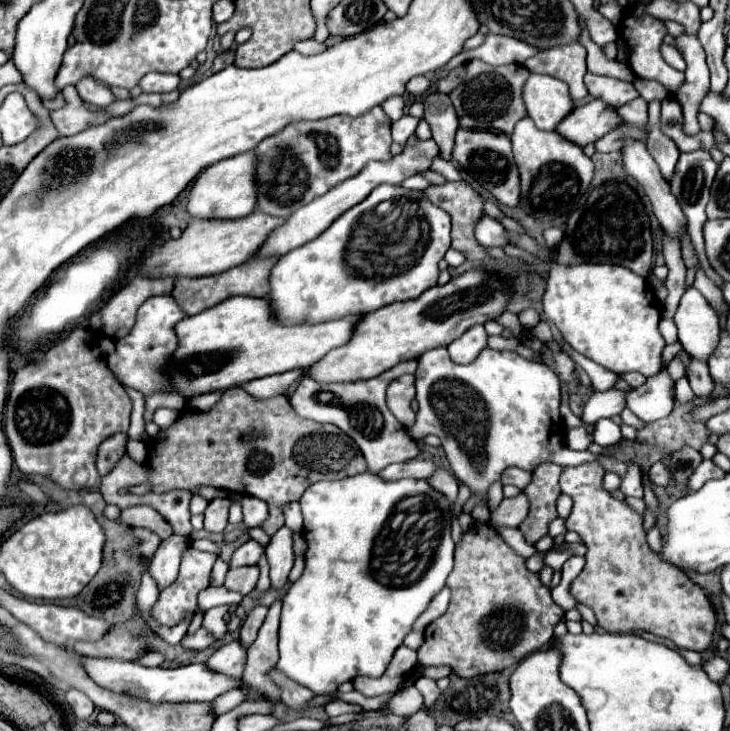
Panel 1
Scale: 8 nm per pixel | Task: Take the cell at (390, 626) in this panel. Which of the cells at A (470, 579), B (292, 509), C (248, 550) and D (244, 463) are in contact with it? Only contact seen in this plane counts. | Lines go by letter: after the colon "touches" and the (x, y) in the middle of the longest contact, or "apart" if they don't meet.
A: touches (453, 565)
B: touches (301, 516)
C: apart
D: touches (330, 480)

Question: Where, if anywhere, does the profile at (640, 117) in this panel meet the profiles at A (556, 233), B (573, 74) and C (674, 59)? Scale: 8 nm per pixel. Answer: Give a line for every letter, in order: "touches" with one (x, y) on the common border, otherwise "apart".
A: apart
B: apart
C: apart

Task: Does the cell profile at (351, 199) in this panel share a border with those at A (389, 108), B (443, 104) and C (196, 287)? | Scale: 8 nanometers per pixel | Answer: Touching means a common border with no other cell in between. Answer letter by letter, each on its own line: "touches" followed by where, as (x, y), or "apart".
A: apart
B: touches (437, 145)
C: touches (264, 258)

